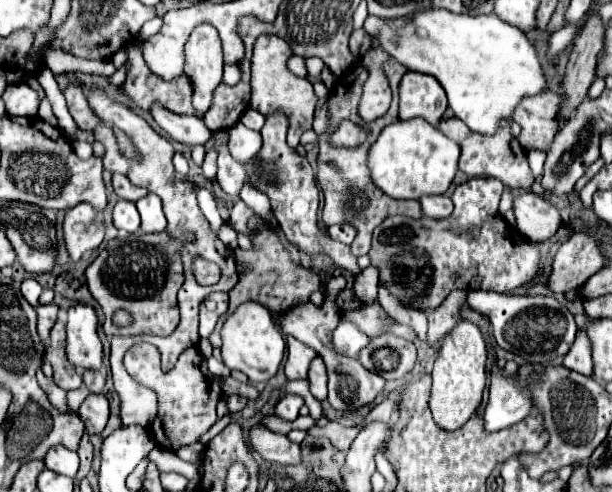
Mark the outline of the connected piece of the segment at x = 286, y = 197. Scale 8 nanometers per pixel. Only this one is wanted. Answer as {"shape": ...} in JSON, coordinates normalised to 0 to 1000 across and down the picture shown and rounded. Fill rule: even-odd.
{"shape":[[[448,226],[435,238],[435,250],[428,258],[428,307],[415,319],[415,327],[402,339],[408,368],[441,400],[444,409],[444,429],[454,445],[458,465],[464,470],[467,486],[474,494],[484,494],[490,506],[503,514],[533,514],[546,535],[559,547],[569,547],[575,559],[588,555],[585,530],[575,518],[569,498],[542,490],[533,474],[523,470],[516,429],[520,429],[520,380],[516,380],[516,356],[500,327],[500,319],[490,319],[480,303],[471,299],[467,291],[467,270],[471,270],[471,242],[464,230]]]}

